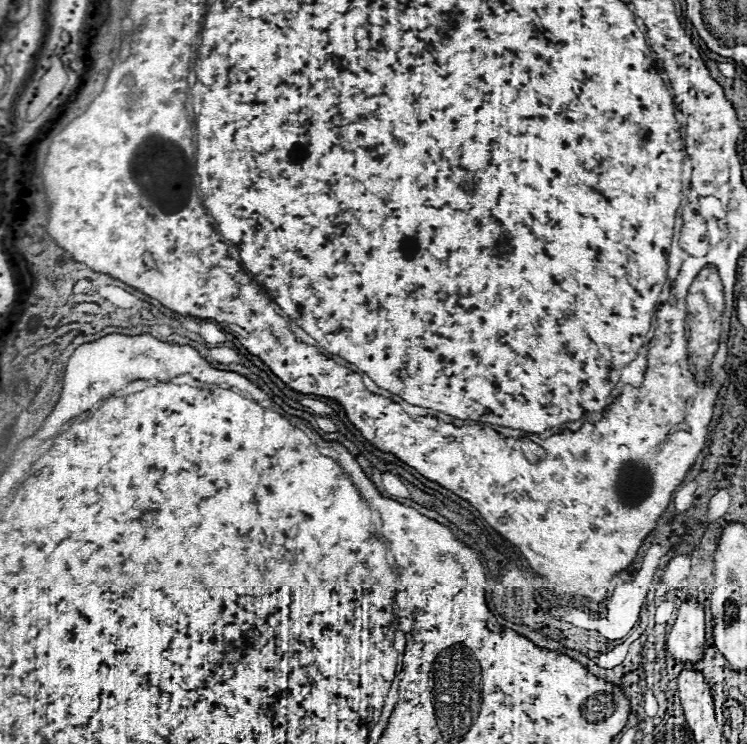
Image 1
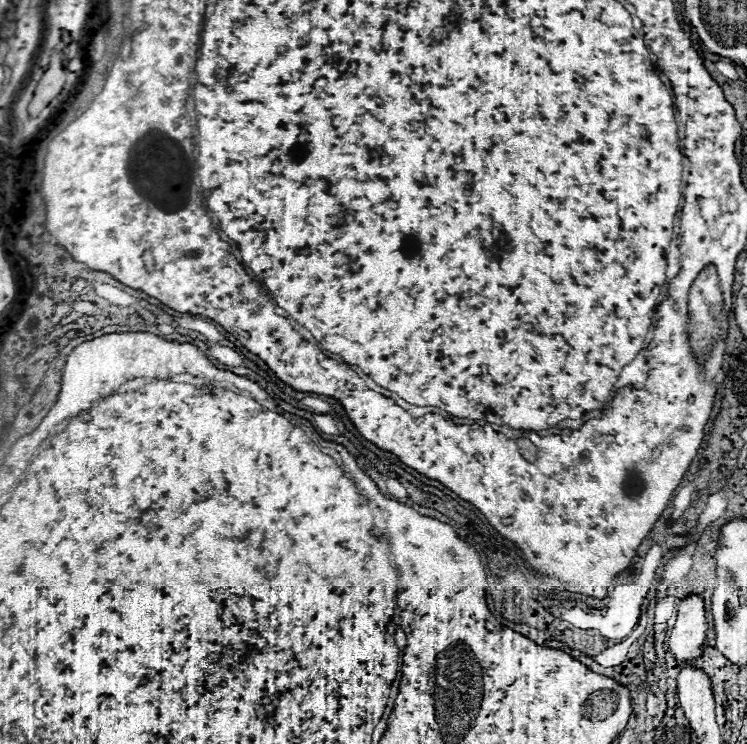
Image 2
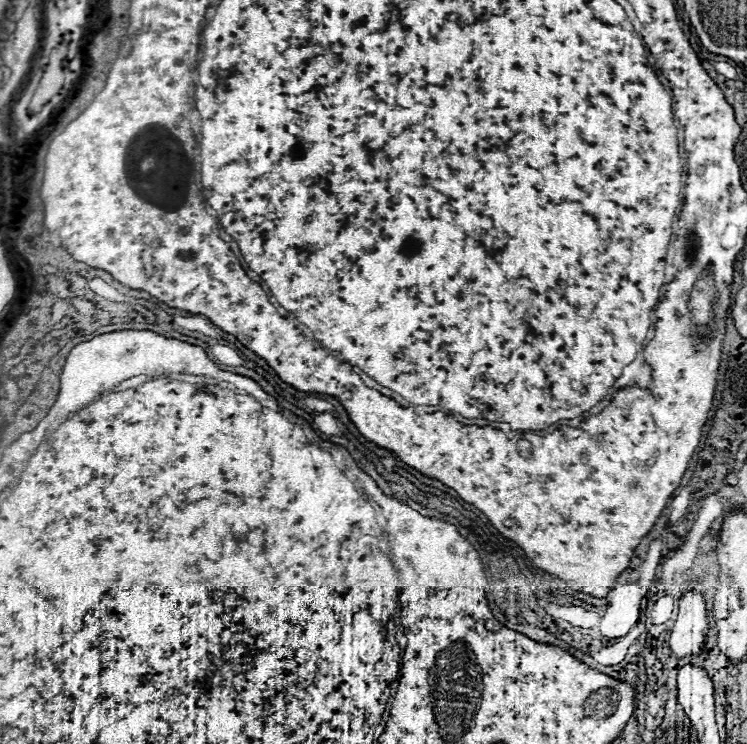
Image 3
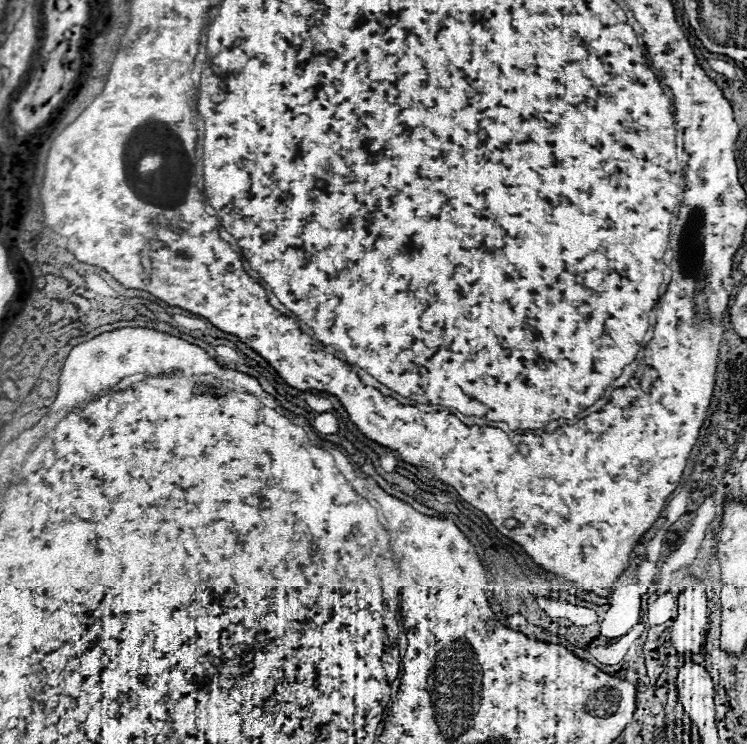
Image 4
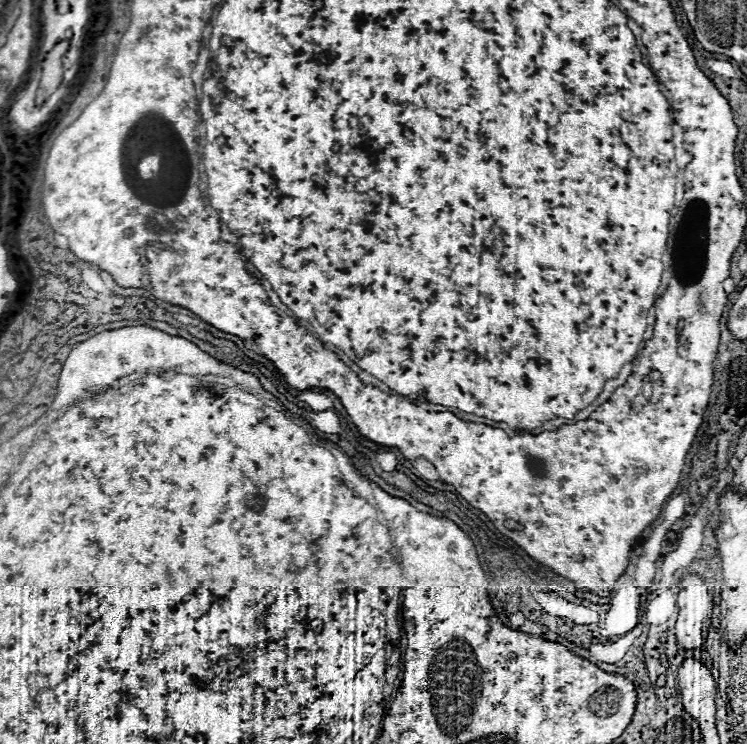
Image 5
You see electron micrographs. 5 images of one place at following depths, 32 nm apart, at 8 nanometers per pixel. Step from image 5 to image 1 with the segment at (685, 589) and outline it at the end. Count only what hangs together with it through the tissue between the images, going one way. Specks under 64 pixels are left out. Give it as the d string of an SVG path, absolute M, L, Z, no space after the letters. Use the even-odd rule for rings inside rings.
M686 600L668 636L668 654L682 664L700 662L704 656L704 610L698 600Z

